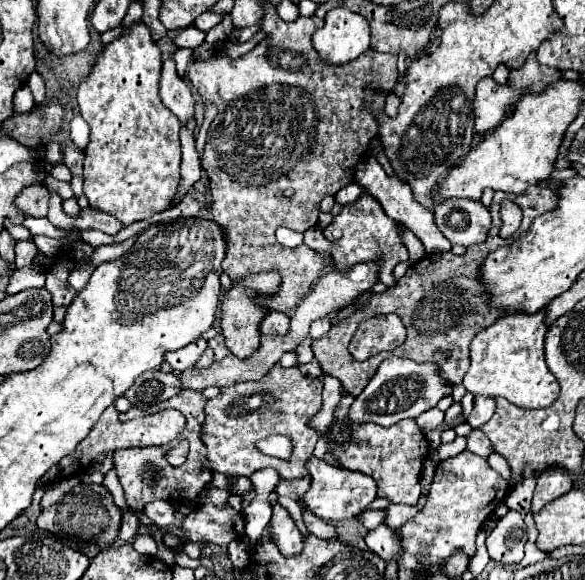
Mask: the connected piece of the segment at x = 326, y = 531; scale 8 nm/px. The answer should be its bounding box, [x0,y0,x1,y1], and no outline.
[301,507,337,539]

